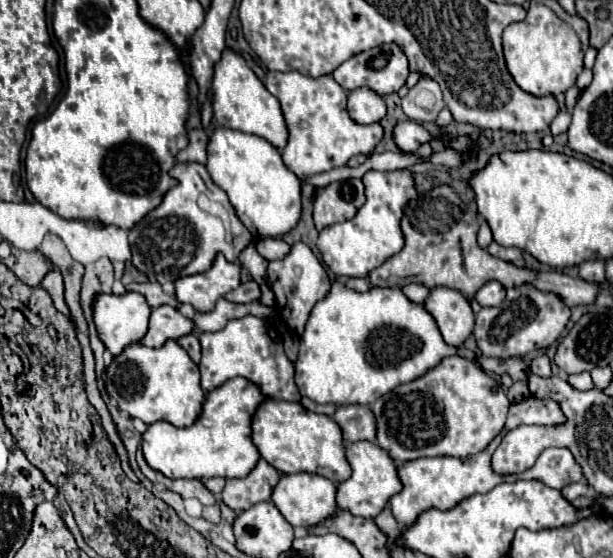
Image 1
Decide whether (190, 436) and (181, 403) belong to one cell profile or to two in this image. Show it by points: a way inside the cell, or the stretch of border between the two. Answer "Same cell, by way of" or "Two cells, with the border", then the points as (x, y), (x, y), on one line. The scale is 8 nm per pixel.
Two cells, with the border (147, 425), (155, 423), (155, 421), (167, 421), (167, 423), (180, 428), (194, 425), (194, 420), (197, 420), (205, 400), (206, 392)

